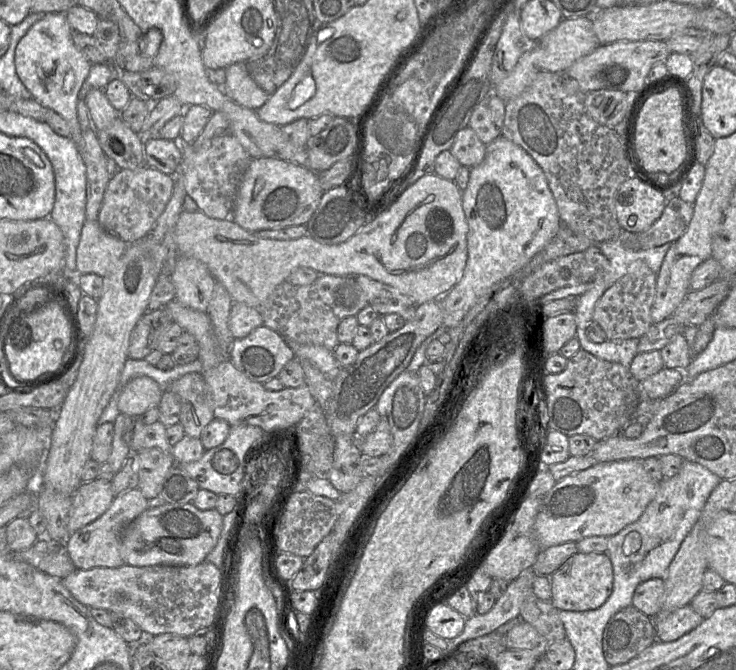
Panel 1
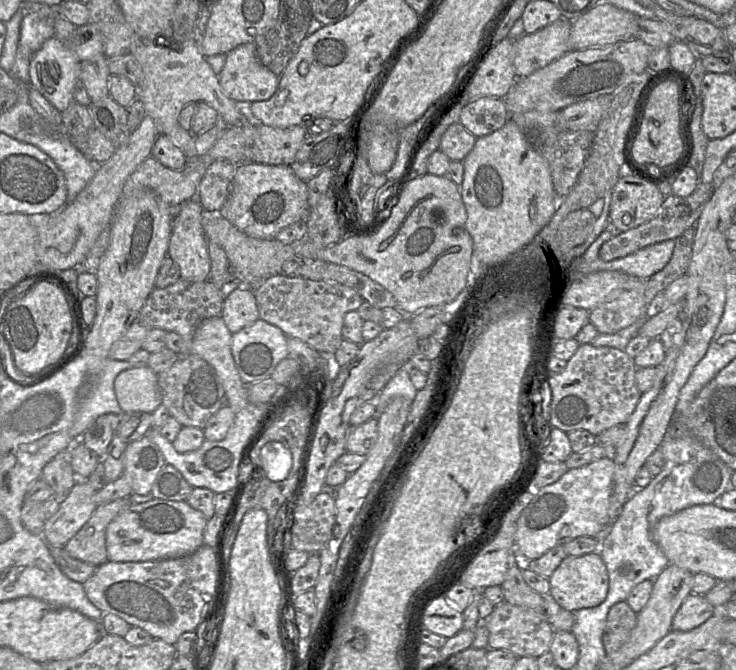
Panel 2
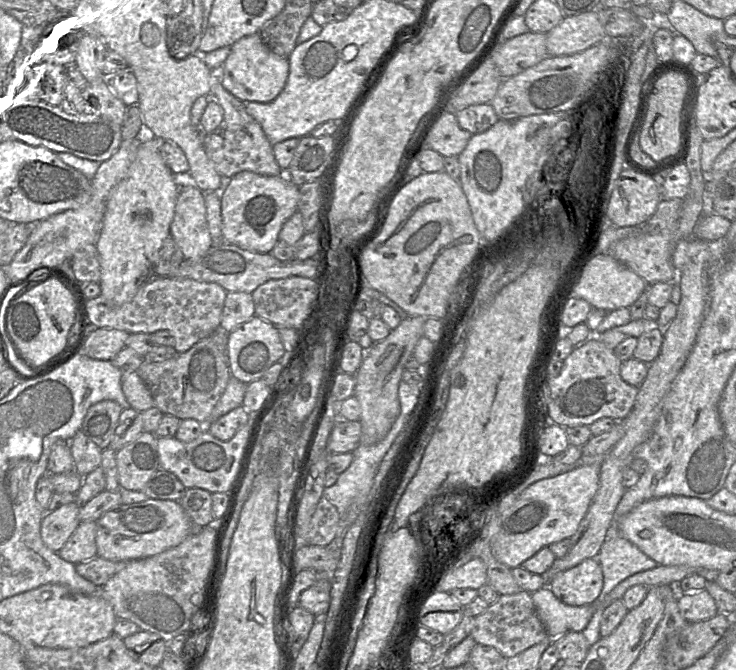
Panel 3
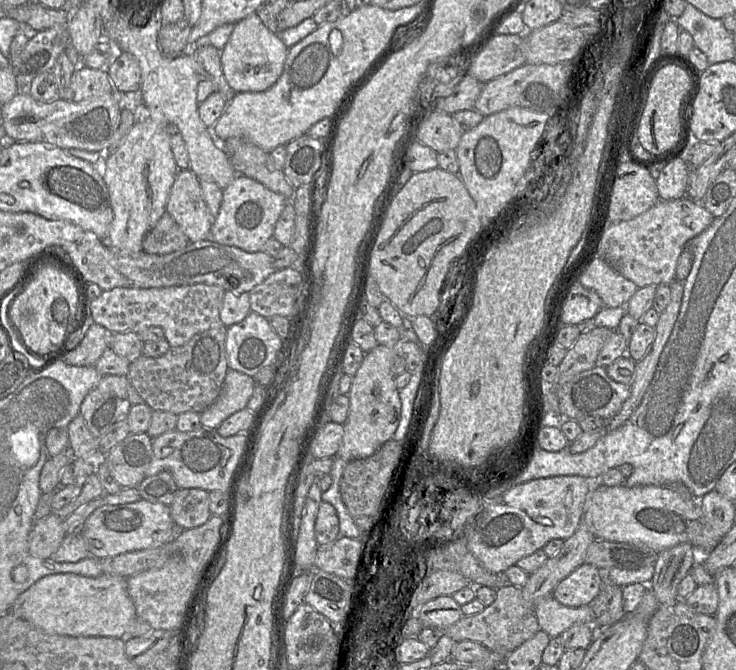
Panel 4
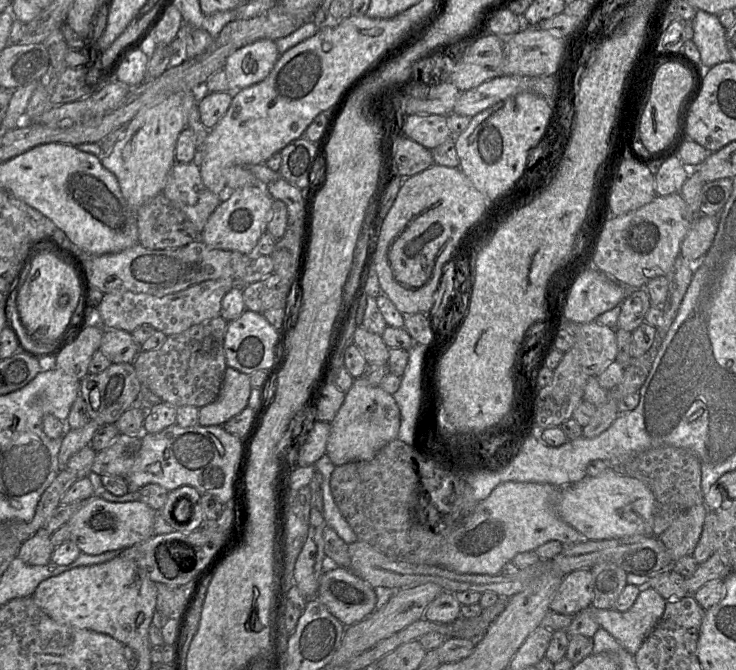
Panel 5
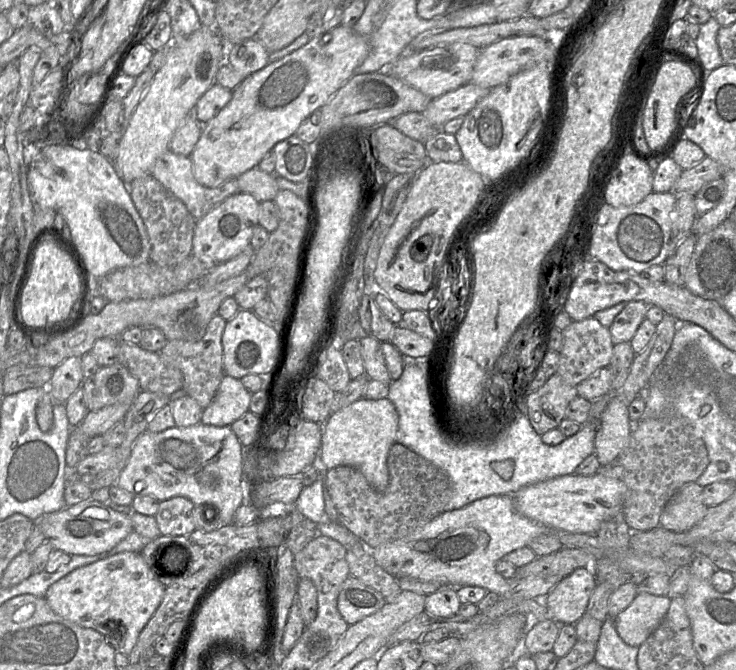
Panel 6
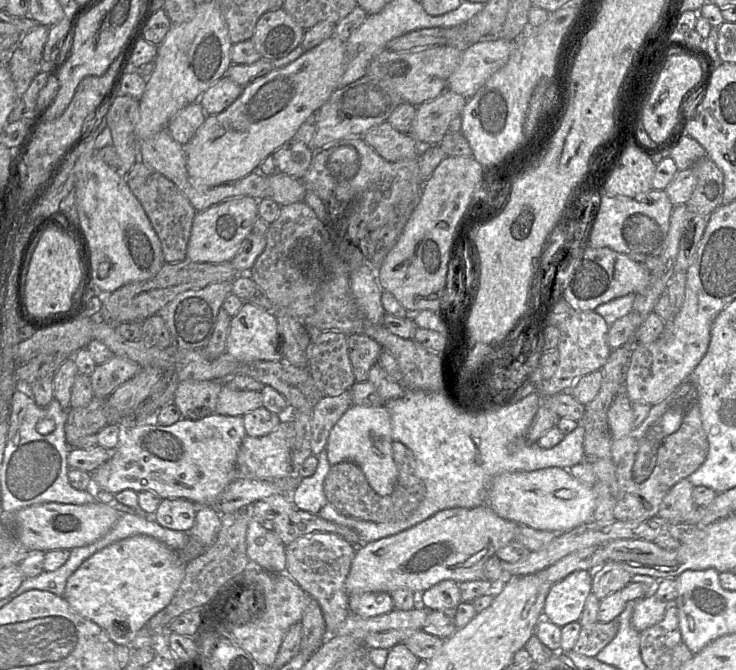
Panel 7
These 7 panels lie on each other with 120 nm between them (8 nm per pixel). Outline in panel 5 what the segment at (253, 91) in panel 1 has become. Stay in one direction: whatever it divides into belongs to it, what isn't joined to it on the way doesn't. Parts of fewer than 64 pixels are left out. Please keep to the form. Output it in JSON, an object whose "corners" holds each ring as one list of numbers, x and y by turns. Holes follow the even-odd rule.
{"corners":[[269,39,256,40,232,52,223,67,231,97,239,90,264,80,279,57,275,41]]}

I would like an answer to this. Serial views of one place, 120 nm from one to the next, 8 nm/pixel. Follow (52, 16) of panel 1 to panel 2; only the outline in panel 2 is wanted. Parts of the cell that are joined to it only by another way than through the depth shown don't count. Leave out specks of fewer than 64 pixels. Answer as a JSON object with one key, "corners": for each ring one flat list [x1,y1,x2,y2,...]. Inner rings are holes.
{"corners":[[53,36,47,39,30,61,28,84,42,94,60,113,74,99,74,87,79,79,80,60,65,44]]}

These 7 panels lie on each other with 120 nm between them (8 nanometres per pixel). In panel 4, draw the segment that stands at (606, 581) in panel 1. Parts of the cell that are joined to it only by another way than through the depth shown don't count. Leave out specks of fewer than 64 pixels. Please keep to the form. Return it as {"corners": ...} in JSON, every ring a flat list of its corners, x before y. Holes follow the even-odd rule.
{"corners":[[583,563,555,587,552,595,564,606,580,607,591,604,601,589,601,571]]}

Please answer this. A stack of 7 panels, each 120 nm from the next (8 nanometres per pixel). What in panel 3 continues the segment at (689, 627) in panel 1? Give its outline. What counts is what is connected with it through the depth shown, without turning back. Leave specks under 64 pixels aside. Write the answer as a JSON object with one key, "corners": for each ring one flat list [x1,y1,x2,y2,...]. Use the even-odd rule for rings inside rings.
{"corners":[[705,589,683,593,678,600,678,608,688,623,709,620,719,613,714,599]]}

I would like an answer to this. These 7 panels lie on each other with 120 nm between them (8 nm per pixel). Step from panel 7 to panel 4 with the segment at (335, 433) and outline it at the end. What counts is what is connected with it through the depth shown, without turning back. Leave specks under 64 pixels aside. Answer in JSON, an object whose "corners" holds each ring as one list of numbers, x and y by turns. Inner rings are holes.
{"corners":[[378,345,365,353,363,362,353,376,352,385,348,393,349,412,344,425,342,443,336,456,345,461,364,459,372,456,393,434,401,418,402,404,399,389,395,384,395,377,391,371,391,364,395,357,395,350,388,346]]}

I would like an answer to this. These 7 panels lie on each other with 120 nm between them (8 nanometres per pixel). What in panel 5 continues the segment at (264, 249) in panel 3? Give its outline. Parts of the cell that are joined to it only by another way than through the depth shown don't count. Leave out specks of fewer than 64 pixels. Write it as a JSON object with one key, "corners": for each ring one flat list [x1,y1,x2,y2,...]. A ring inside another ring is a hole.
{"corners":[[244,186,227,191,209,216,199,239,211,248,238,251,253,256,259,238,267,231,272,202,273,199,266,192,265,186]]}

